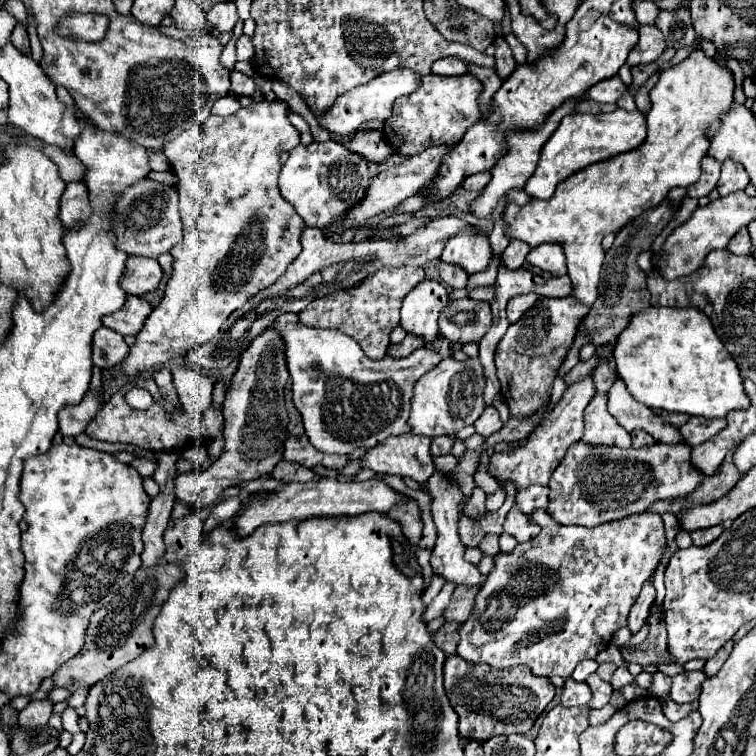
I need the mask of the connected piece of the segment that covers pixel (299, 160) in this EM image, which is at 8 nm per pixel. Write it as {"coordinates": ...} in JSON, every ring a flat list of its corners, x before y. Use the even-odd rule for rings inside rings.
{"coordinates":[[313,141,307,147,297,145,289,153,289,159,283,165,279,177,281,195,295,207,305,225,319,229,331,225,333,221,343,217,349,207,359,203,365,195,367,185,369,185,367,163,337,141,325,141,325,143]]}

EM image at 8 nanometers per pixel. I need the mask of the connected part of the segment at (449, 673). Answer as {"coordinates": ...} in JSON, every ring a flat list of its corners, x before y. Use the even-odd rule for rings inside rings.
{"coordinates":[[459,655,447,657,445,691,451,707,459,715,461,739,475,739,479,743,495,735,527,733,555,697,555,687,551,681,547,677,535,677,531,669,523,669,523,665,505,671,491,669,489,665,471,667,471,663,463,661]]}

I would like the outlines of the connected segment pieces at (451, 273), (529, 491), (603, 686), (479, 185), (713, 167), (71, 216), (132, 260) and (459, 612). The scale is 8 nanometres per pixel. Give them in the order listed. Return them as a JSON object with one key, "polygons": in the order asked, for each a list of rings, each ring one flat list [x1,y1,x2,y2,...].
{"polygons":[[[441,263,439,265,439,275,445,281,445,285,449,285,453,289,463,289,465,283,467,283,467,277,469,277,461,267,451,265,451,263]],[[531,485,527,489,519,489,515,493,515,507,521,513,531,513,535,509,547,509,549,489,543,485]],[[597,673,589,675,587,685,589,685,589,687,591,687,591,691,593,691,593,699,589,701,589,707,591,707,591,709,605,707,605,705,609,703,609,699,611,699,613,687,611,687,607,681,603,681,603,679,601,679]],[[487,171,487,173,475,173,475,175,469,175,465,181,463,181,463,187,467,189,467,191,481,191,487,183,489,183,489,179,491,179,491,173]],[[703,157,701,161,701,177,697,183,693,183,687,191,689,197,703,197,703,195,709,195,715,187,717,187,717,181,719,181,719,171,721,171,721,165,719,161,711,161,711,157]],[[83,181,67,183,67,189,61,197,61,223,65,229,75,227,79,221,87,219,91,215,89,207,89,197,87,197,87,187]],[[129,257,127,271,121,279,121,287,129,295,143,295,147,291,155,291,163,277,163,269,157,259,151,257]],[[457,585,443,617,449,621,461,621,461,623,467,621,469,613,473,611,473,605,475,605,475,593,479,593,479,589,481,589,481,585,475,585,475,587]]]}

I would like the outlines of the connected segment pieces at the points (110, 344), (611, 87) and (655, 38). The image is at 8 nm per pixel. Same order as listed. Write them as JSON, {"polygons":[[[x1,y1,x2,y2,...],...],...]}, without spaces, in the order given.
{"polygons":[[[101,327,93,335,93,365,99,369,111,369,119,365,129,353,129,345,123,335]],[[615,75,615,77,595,83,587,91,587,97,597,103,617,103,617,99,621,99,625,91,627,91,627,85,619,79,619,75]],[[641,25,639,29,639,43,631,49,627,57,627,65,643,65,653,63,665,51,665,39,655,25]]]}

